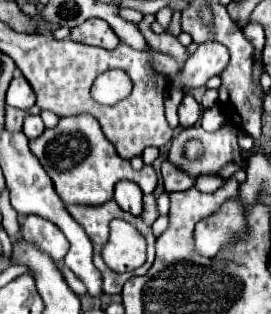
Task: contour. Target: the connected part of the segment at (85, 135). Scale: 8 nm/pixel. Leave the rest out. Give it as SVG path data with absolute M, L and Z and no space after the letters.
M88 114L60 118L56 128L44 130L40 138L30 142L30 150L36 154L42 168L52 178L58 196L66 204L88 204L88 206L104 204L112 200L112 188L118 180L136 182L144 194L152 194L158 182L152 166L144 166L140 172L132 170L130 162L122 160L116 148L106 140L98 120Z

